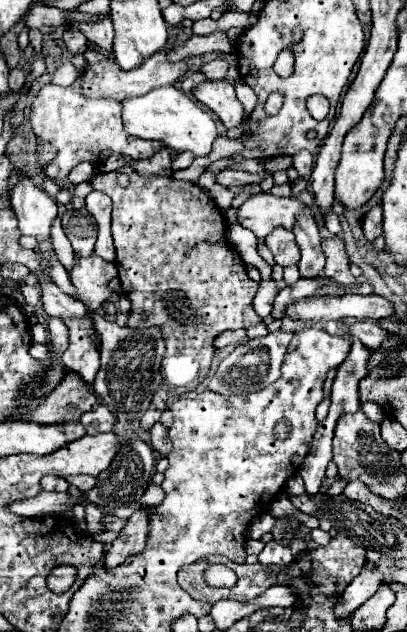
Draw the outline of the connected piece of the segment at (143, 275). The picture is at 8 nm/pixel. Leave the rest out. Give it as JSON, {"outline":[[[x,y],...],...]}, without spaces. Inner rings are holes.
{"outline":[[[124,165],[120,169],[130,177],[128,187],[120,187],[116,183],[118,171],[110,173],[98,173],[92,177],[92,189],[106,193],[112,203],[112,237],[116,247],[116,267],[118,277],[124,289],[124,295],[130,299],[130,329],[144,329],[144,327],[156,327],[164,333],[166,353],[162,359],[162,383],[158,387],[158,393],[152,397],[152,403],[148,411],[142,415],[142,429],[148,431],[164,413],[166,401],[170,397],[180,397],[182,393],[188,393],[196,389],[200,381],[206,379],[210,363],[214,359],[216,347],[214,339],[230,329],[248,329],[252,325],[262,323],[262,317],[256,315],[252,309],[252,297],[256,295],[258,283],[254,283],[246,275],[246,265],[236,251],[236,247],[228,241],[228,223],[224,219],[224,213],[218,209],[216,201],[204,193],[204,189],[190,181],[178,181],[174,177],[156,177],[156,175],[140,175],[130,165]],[[140,313],[148,313],[148,319],[138,319]]]}

